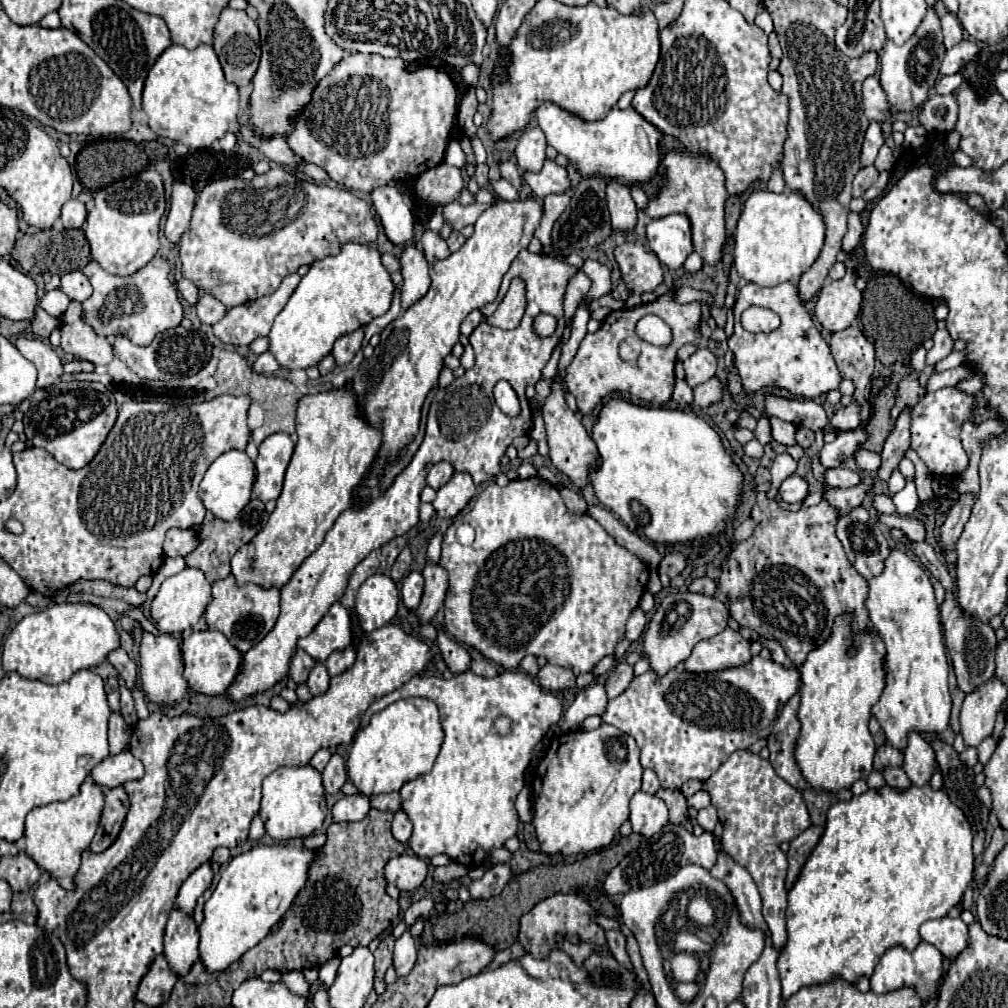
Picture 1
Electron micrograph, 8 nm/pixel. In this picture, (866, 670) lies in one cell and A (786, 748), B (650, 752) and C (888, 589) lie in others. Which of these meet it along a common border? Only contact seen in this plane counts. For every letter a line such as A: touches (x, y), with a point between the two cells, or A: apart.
A: touches (796, 739)
B: touches (800, 680)
C: touches (881, 666)

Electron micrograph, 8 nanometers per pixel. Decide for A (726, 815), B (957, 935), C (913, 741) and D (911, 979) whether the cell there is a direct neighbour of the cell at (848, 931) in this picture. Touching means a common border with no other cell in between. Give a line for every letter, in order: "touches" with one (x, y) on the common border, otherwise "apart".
A: touches (786, 922)
B: touches (926, 921)
C: touches (919, 785)
D: touches (891, 947)

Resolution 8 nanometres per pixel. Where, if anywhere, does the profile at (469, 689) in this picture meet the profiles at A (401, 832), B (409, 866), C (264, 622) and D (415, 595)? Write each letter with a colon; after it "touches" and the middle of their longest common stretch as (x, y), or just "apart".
A: touches (410, 823)
B: touches (418, 856)
C: apart
D: apart

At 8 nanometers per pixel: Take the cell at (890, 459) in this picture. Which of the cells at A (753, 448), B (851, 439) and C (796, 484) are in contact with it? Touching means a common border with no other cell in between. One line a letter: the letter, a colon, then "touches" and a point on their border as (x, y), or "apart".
A: apart
B: apart
C: apart

